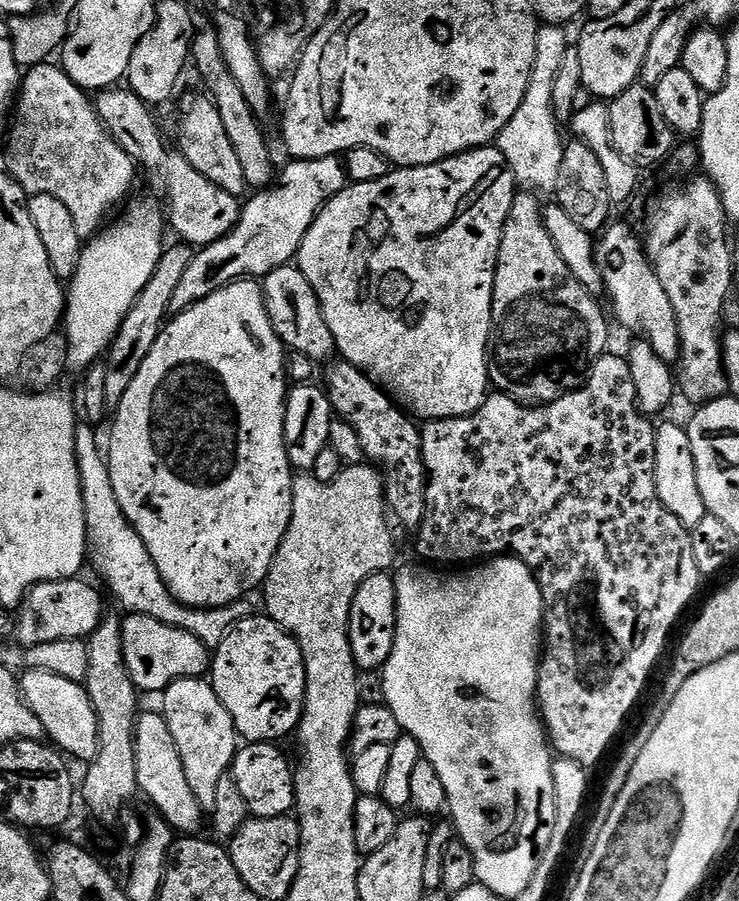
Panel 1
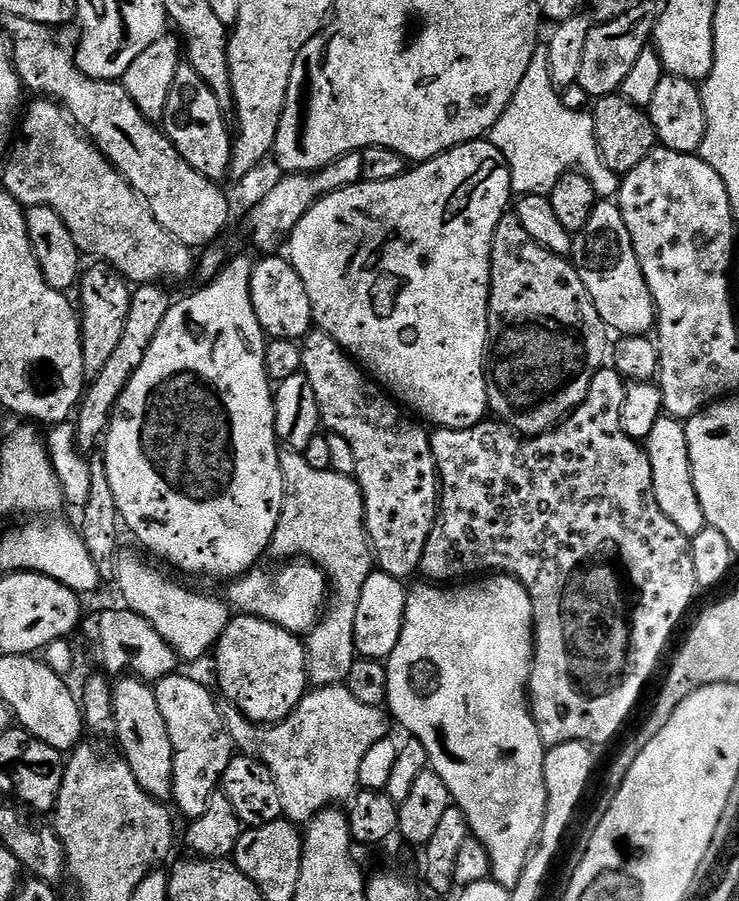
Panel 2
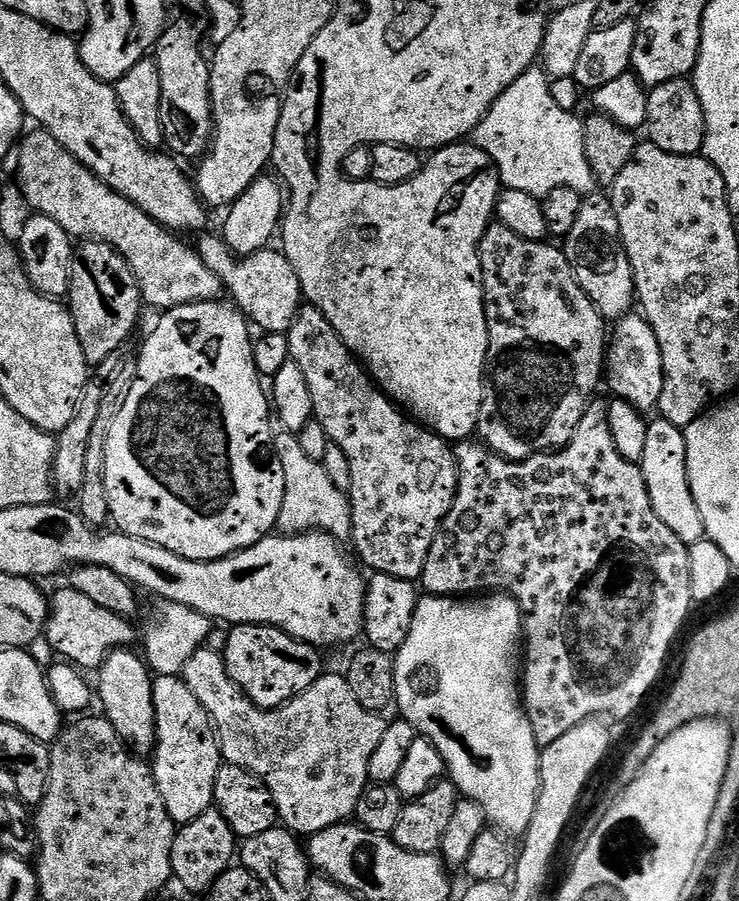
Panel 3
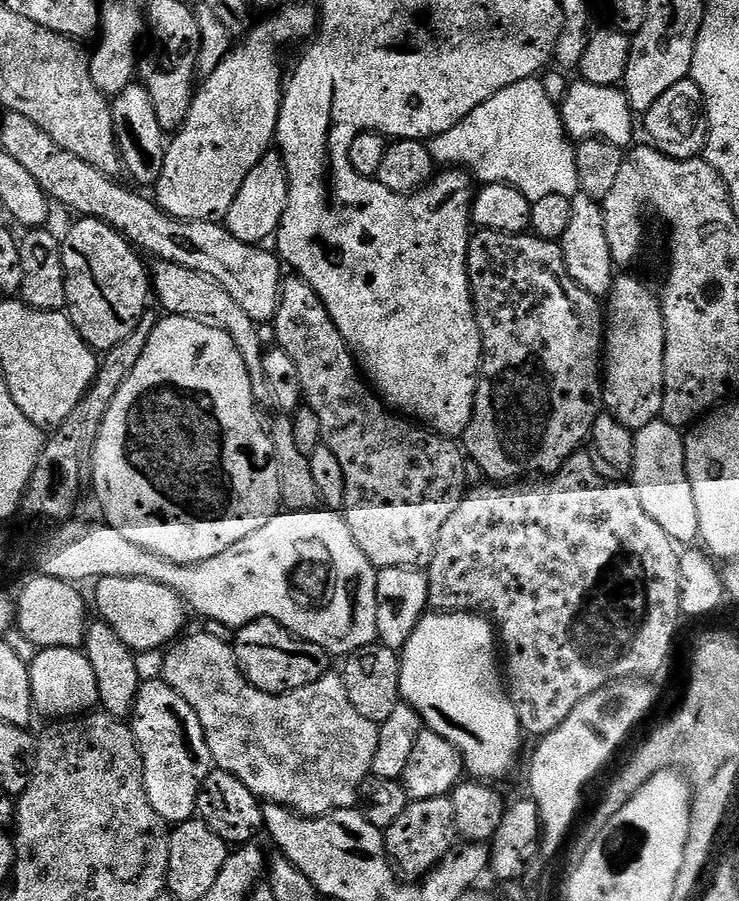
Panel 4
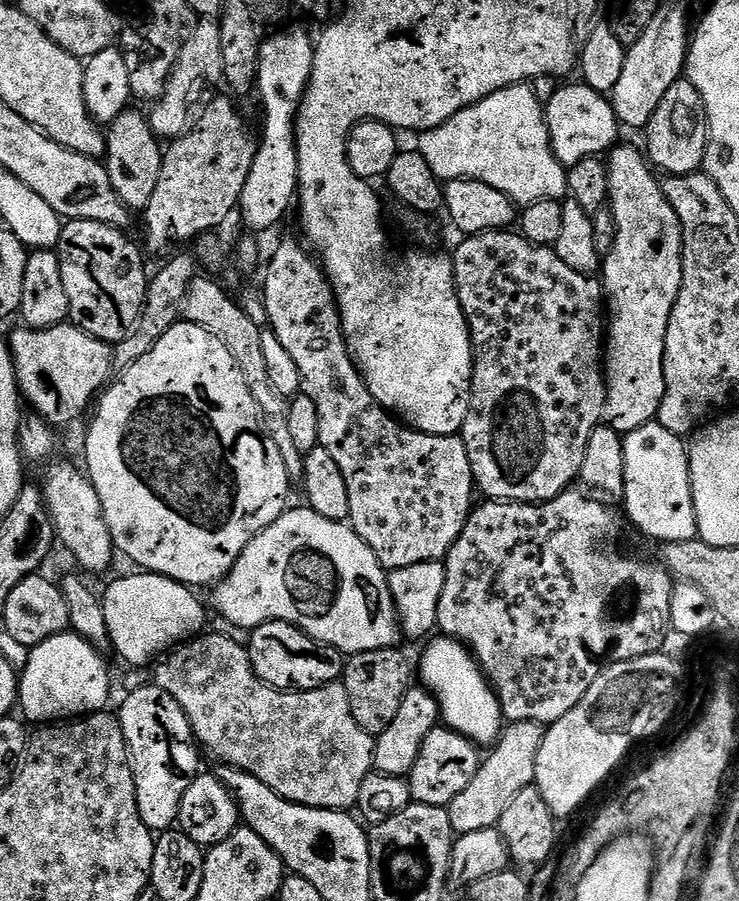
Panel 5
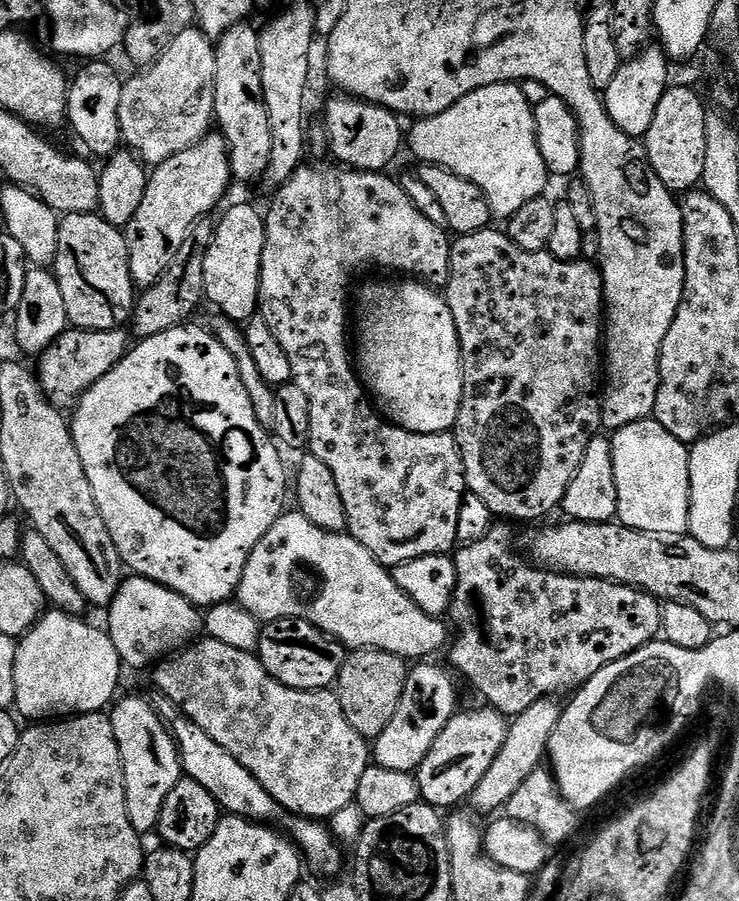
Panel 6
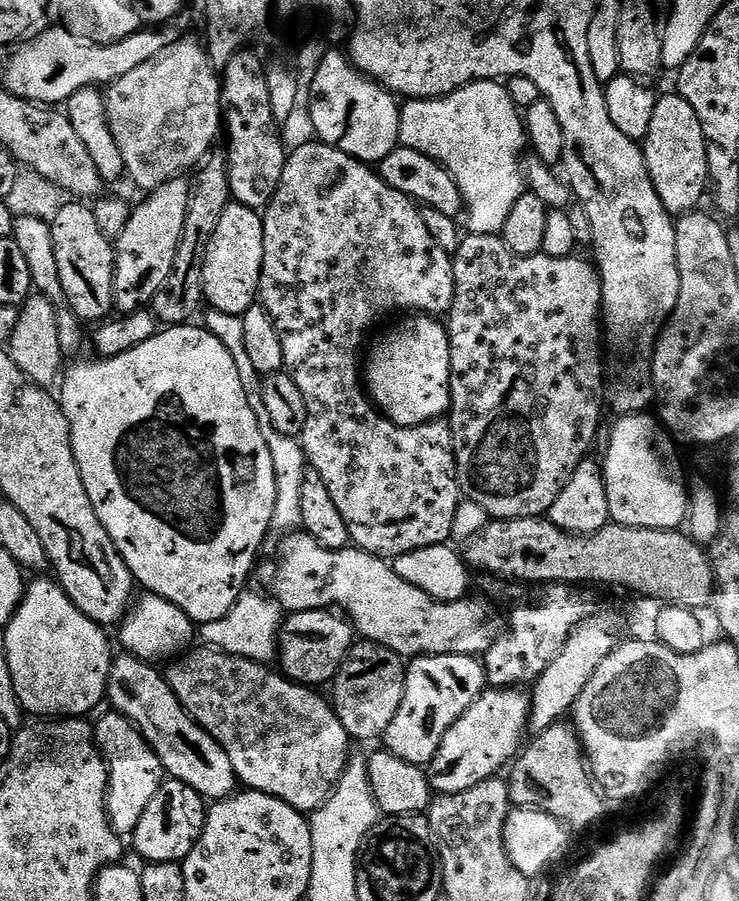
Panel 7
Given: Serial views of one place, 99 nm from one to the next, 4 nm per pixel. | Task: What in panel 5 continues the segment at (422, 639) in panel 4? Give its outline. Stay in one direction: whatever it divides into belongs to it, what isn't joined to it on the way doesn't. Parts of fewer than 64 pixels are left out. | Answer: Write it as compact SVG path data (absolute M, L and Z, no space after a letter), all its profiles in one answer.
M432 638L427 641L428 649L420 656L418 676L423 687L432 693L436 705L440 708L440 720L443 727L452 728L477 746L495 745L500 739L506 721L500 703L477 664L475 656L459 640L451 638Z

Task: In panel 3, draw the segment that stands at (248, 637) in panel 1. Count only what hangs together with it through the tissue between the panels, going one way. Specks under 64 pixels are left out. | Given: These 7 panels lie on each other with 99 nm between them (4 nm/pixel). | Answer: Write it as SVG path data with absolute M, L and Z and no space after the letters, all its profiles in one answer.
M237 624L231 629L228 641L222 647L224 665L230 678L260 708L281 708L289 704L295 696L306 691L325 671L320 661L321 649L314 644L304 644L287 636L280 628L269 628L267 624Z

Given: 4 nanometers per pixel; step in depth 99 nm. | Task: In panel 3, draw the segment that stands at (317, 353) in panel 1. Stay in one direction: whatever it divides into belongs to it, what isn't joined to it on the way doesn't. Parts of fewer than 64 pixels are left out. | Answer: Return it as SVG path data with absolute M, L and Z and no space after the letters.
M219 235L203 236L199 237L200 241L195 241L195 250L202 262L206 262L206 266L210 266L210 270L218 274L227 295L232 295L229 296L231 303L235 304L255 327L257 324L261 333L287 333L302 307L302 293L298 274L294 274L294 266L290 266L283 251L265 250L239 257L228 249Z

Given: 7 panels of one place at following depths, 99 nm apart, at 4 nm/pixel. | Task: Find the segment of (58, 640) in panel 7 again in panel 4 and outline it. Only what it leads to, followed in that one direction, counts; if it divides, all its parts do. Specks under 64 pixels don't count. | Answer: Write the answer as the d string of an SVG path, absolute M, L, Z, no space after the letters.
M46 648L37 651L28 673L32 707L39 715L41 712L49 716L49 721L82 716L99 705L98 678L94 678L94 666L80 648Z

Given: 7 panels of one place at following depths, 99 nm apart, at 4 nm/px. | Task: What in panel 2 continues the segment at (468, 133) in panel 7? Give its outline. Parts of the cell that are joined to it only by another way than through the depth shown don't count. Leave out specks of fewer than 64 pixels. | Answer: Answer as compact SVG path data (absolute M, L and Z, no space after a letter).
M537 47L530 62L530 70L526 70L526 78L522 78L518 90L514 90L510 106L506 106L502 118L498 118L490 133L492 144L500 151L502 158L506 158L508 168L512 172L512 191L520 196L548 196L558 178L562 178L562 174L575 170L588 179L590 186L594 186L597 197L615 197L620 190L621 177L614 170L610 170L606 162L602 162L591 111L566 110L566 106L560 101L560 92L556 90L550 78L547 52L547 47Z

